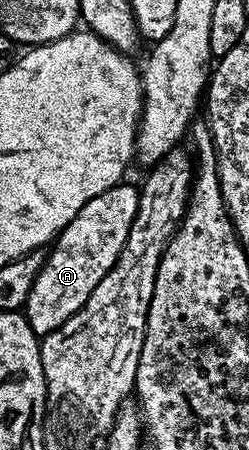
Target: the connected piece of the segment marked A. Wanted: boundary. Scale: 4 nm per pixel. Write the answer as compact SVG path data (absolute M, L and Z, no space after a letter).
M122 183L111 187L103 191L103 195L95 195L95 199L91 199L91 203L87 203L75 219L71 219L69 226L57 234L23 310L23 316L28 319L38 339L63 327L63 323L67 323L67 319L71 319L83 303L87 303L91 291L99 287L103 275L115 267L127 243L140 198L136 184Z

